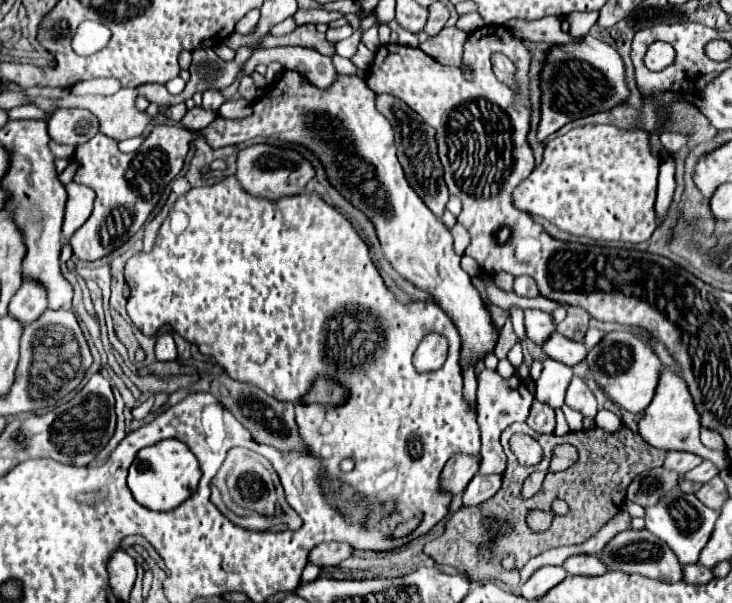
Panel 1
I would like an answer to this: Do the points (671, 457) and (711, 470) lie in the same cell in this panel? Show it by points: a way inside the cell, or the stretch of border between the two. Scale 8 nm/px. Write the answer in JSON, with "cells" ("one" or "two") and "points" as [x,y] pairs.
{"cells":"two","points":[[679,475],[685,474],[686,472],[688,472],[688,470],[691,470],[692,468],[696,468],[696,466],[699,466],[703,462],[703,459]]}

